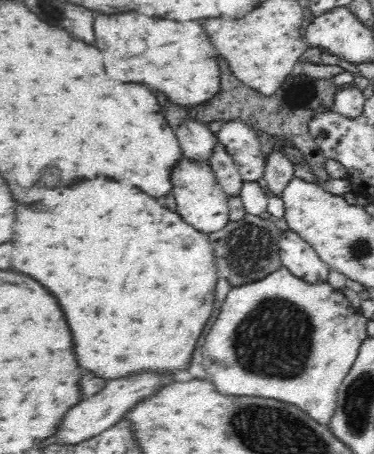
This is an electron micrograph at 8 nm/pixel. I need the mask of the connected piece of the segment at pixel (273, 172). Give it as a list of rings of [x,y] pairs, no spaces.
[[[271,149],[266,153],[266,167],[264,168],[264,175],[262,181],[264,182],[267,190],[280,196],[284,186],[291,178],[293,178],[293,172],[295,164],[287,158],[287,154],[283,150]]]

